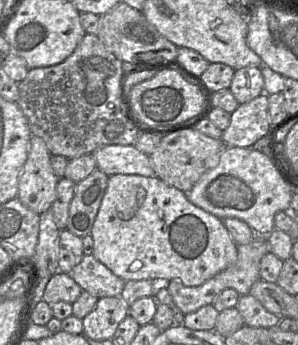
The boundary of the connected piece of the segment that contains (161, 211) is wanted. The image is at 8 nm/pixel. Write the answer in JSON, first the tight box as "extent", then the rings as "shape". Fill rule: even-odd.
{"extent":[91,174,237,287],"shape":[[[132,174],[109,176],[108,185],[91,230],[93,256],[123,279],[152,280],[158,285],[179,280],[187,287],[200,286],[237,260],[237,244],[222,219],[191,203],[185,192],[155,177]]]}

